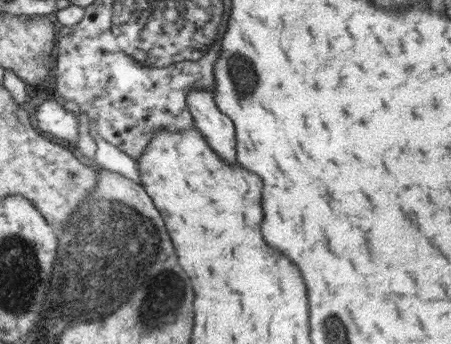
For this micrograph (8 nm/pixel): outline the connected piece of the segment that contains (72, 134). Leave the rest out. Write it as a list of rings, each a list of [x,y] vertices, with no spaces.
[[[58,98],[47,100],[35,108],[37,126],[43,132],[52,134],[55,138],[77,142],[79,134],[78,115],[65,110],[63,101]]]

